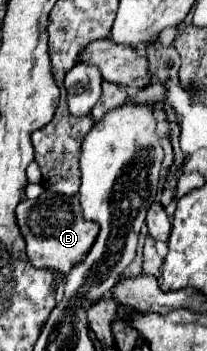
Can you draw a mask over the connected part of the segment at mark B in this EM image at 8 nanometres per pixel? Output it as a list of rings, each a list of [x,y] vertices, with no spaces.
[[[48,189],[38,199],[22,199],[16,207],[16,217],[22,237],[26,239],[26,255],[30,263],[36,269],[52,267],[62,275],[66,275],[70,267],[88,253],[98,235],[98,225],[82,219],[82,209],[72,197]]]

